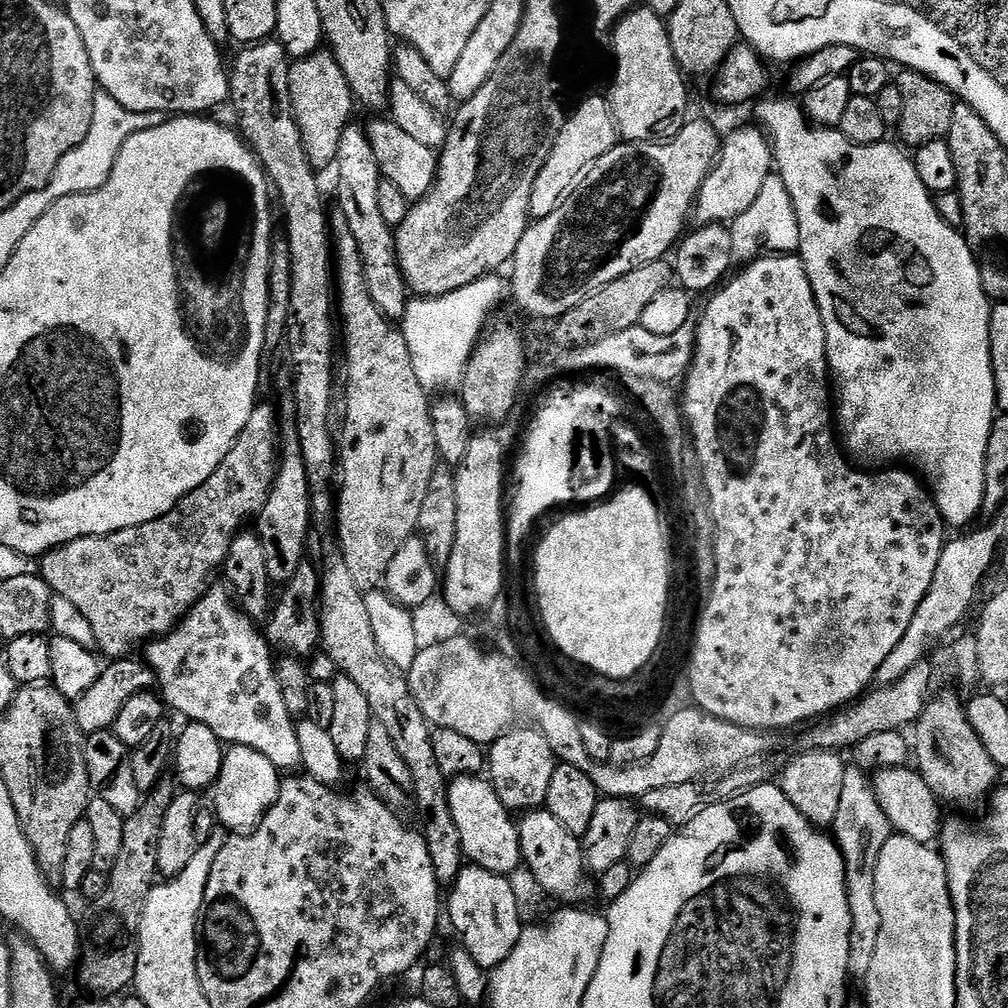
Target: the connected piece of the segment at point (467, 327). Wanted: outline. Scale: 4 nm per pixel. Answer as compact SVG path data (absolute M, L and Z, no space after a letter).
M483 276L470 286L462 286L462 290L454 290L454 294L409 299L402 331L414 362L414 374L418 374L418 382L424 388L459 389L472 352L490 324L488 315L503 302L504 296L506 300L506 280L502 277Z

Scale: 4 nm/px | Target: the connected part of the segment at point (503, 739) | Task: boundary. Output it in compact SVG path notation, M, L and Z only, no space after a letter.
M517 726L504 733L490 745L486 752L486 776L492 781L498 798L516 814L539 809L544 804L546 790L550 790L550 778L558 761L552 755L550 742L531 726Z

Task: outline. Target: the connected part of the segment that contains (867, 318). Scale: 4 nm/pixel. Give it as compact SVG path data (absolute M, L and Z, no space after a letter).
M767 100L755 105L756 116L760 119L759 127L772 145L775 171L782 178L782 182L786 182L786 190L790 192L790 198L794 202L800 239L798 255L806 266L806 274L814 290L816 305L822 314L822 326L826 330L828 371L831 383L834 385L834 424L838 429L839 443L843 451L857 465L865 469L880 470L885 466L907 466L915 470L930 489L945 525L949 529L967 529L969 527L967 524L976 515L981 515L984 506L984 459L992 422L998 415L990 350L992 304L988 293L984 290L980 265L977 264L971 246L962 238L961 233L955 228L946 226L946 222L938 218L935 203L920 204L921 193L908 192L907 182L900 180L898 161L868 160L869 149L863 148L861 144L837 138L833 129L813 126L799 103L791 104L788 100Z

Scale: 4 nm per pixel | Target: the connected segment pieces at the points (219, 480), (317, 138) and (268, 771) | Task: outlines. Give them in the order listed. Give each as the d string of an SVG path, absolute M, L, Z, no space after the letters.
M264 402L257 403L256 409L250 414L250 422L246 422L246 430L242 430L218 470L210 474L205 484L180 501L177 508L154 522L130 526L105 536L83 536L45 552L38 564L38 575L52 587L55 595L67 598L72 605L78 606L78 610L82 610L82 615L94 630L96 648L105 657L131 657L140 640L151 642L167 636L213 587L215 580L212 579L223 569L224 559L230 554L232 543L247 525L244 523L248 519L249 523L259 514L262 506L266 506L266 498L276 480L281 447L277 409Z
M321 50L314 54L291 61L290 70L290 102L298 122L298 130L302 134L302 146L306 146L306 154L313 168L323 170L337 163L342 146L342 134L350 126L348 120L352 116L354 101L352 91L346 82L346 74L342 74L342 66L338 66L331 51Z
M241 744L229 747L224 754L220 777L214 785L216 819L229 833L247 834L262 822L280 793L282 772L264 754Z

